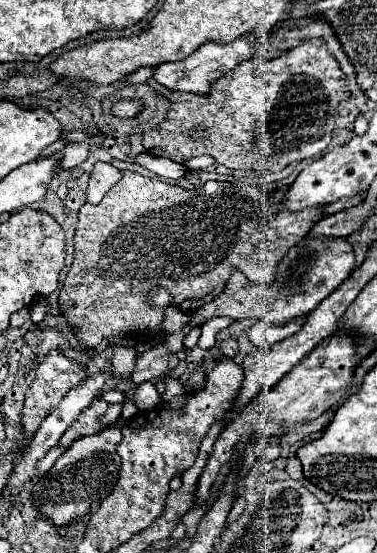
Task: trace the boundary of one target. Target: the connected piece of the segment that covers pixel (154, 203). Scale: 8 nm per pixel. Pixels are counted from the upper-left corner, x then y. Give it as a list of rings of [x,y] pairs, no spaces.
[[[124,172],[122,180],[106,192],[98,206],[84,204],[80,208],[74,236],[74,264],[58,296],[60,314],[68,320],[68,326],[74,328],[78,342],[86,350],[92,350],[102,340],[114,340],[116,334],[122,334],[122,330],[130,326],[140,332],[140,342],[152,340],[154,334],[158,334],[158,328],[162,328],[166,312],[166,306],[152,308],[148,304],[152,288],[162,286],[172,290],[168,306],[184,314],[194,312],[222,292],[232,268],[246,272],[246,264],[258,260],[258,256],[282,256],[312,230],[312,226],[322,218],[324,206],[290,212],[286,208],[286,194],[286,186],[272,190],[266,196],[258,188],[248,186],[248,196],[232,196],[230,182],[206,182],[198,188],[184,190],[136,172]]]

